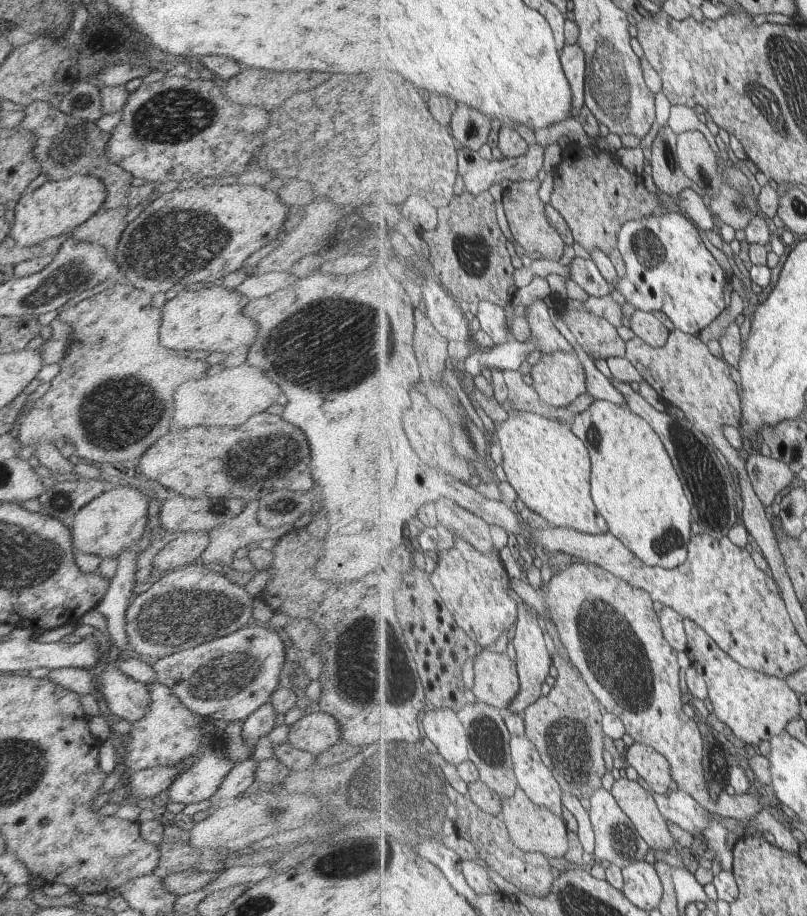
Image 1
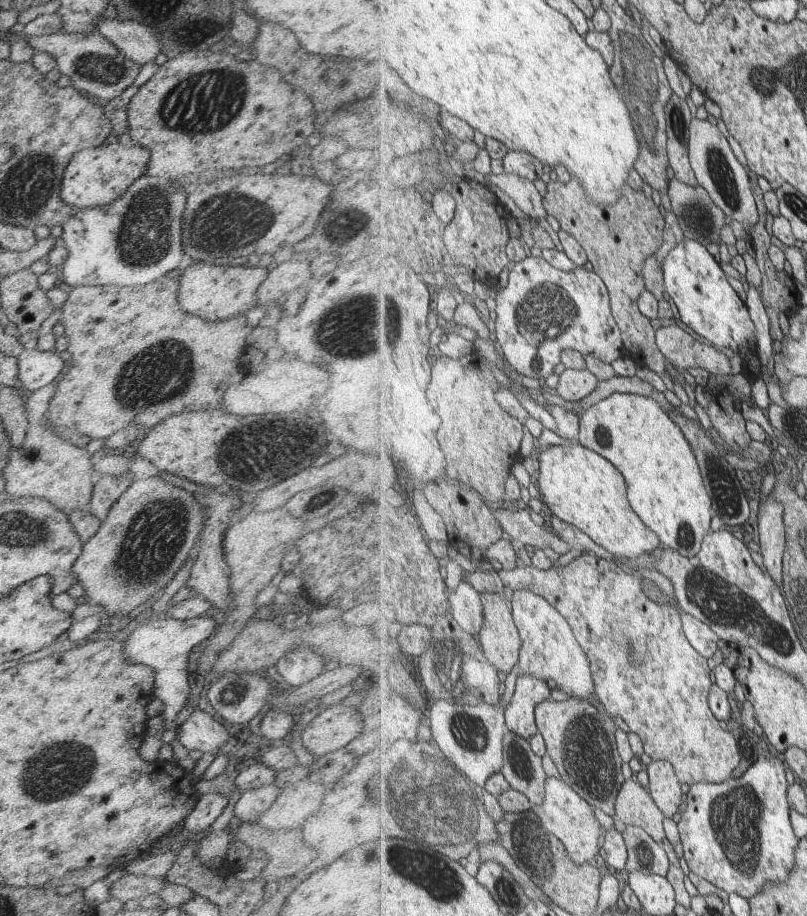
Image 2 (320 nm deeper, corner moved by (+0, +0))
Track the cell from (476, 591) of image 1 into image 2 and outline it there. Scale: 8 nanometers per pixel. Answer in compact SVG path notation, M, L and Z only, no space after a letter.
M462 582L457 590L447 590L447 603L449 612L463 629L474 636L481 632L481 626L485 622L485 612L483 612L481 596L473 586Z

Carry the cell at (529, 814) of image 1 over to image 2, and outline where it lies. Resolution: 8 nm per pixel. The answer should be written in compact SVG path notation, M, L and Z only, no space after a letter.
M549 777L546 782L545 804L537 806L535 812L539 816L541 826L545 826L547 830L561 841L566 850L568 857L575 862L575 864L584 865L589 860L599 859L599 836L603 826L599 824L593 806L587 802L569 783L560 778Z

